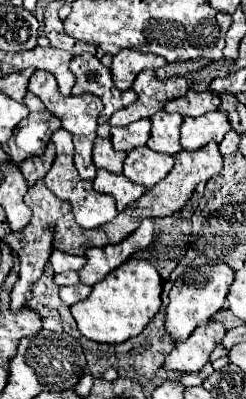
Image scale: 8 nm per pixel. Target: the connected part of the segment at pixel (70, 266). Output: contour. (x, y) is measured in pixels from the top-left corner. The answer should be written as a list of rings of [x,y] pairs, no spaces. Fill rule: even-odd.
[[[53,250],[51,254],[51,266],[53,270],[59,272],[67,272],[67,270],[81,270],[85,266],[87,258],[85,256],[75,256],[75,254],[65,254],[61,250]]]

